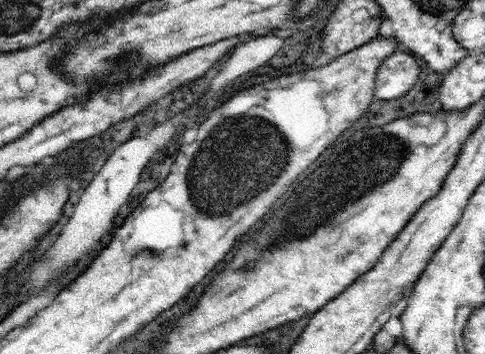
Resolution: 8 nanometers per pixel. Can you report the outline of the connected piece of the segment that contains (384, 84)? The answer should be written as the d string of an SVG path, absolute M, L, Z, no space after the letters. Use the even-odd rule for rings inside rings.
M394 51L376 71L374 98L394 99L406 95L418 81L419 73L420 66L412 58L412 53Z

